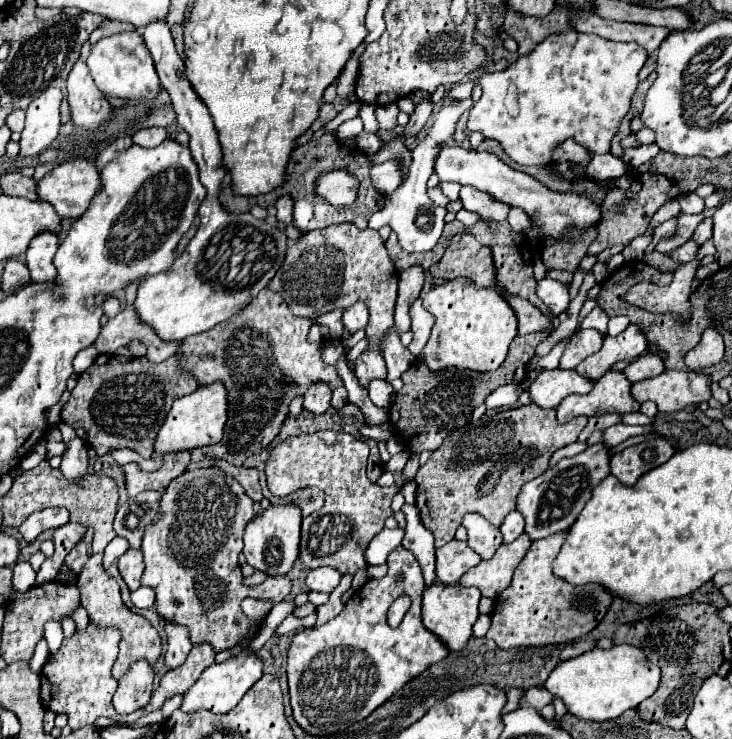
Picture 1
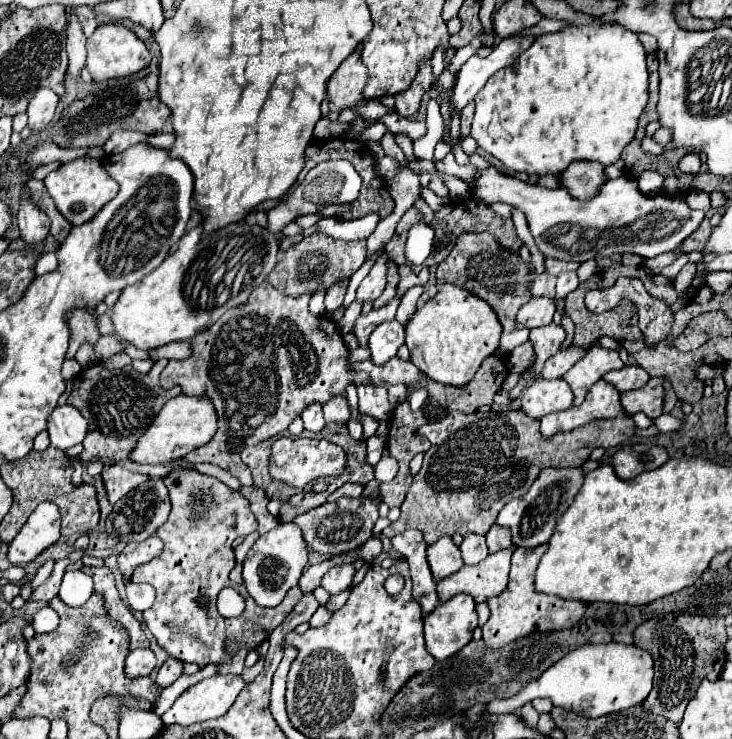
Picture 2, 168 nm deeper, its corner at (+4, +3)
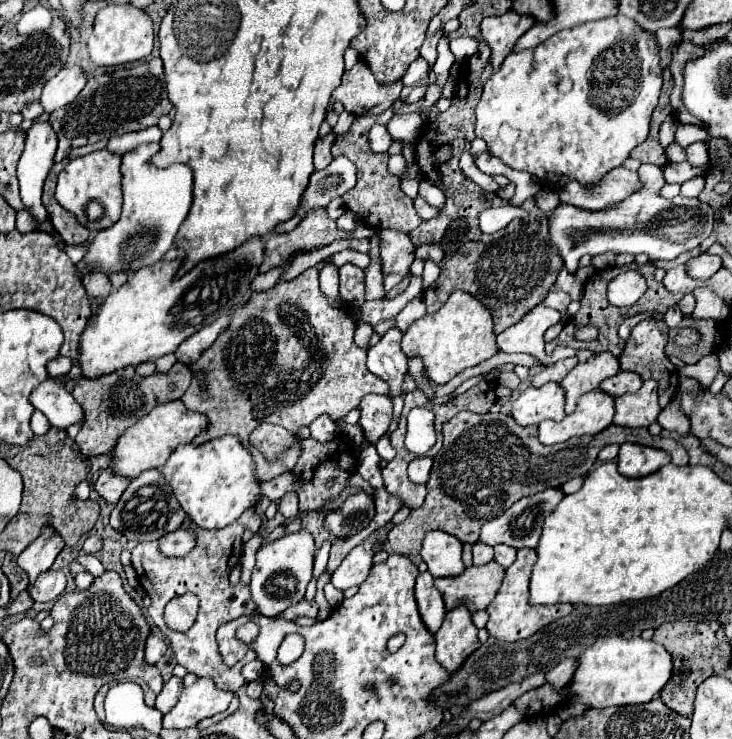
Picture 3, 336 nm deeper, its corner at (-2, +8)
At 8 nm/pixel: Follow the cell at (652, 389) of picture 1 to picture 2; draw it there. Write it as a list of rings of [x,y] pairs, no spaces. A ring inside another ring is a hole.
[[[650,378],[640,390],[630,390],[620,396],[620,404],[628,416],[636,412],[644,412],[650,420],[662,414],[664,404],[664,388],[662,378]]]

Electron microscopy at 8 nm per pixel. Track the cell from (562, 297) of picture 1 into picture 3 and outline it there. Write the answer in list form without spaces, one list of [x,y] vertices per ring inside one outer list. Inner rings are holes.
[[[540,303],[534,309],[530,309],[514,327],[498,335],[498,347],[500,351],[506,353],[516,353],[516,351],[530,353],[544,363],[546,355],[544,355],[542,335],[548,327],[552,327],[558,321],[560,321],[560,313]]]

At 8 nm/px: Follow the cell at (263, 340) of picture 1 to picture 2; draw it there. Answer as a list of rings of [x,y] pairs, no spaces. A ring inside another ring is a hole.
[[[262,282],[244,306],[228,310],[212,328],[190,340],[194,348],[192,358],[168,362],[160,376],[162,388],[182,386],[182,394],[186,396],[206,394],[218,416],[214,438],[188,452],[184,456],[188,462],[216,464],[236,476],[244,486],[252,486],[252,474],[240,460],[240,450],[284,432],[308,404],[324,404],[334,396],[344,396],[350,384],[404,384],[420,388],[426,374],[412,362],[402,362],[400,358],[392,358],[384,366],[356,362],[352,370],[346,370],[350,350],[336,322],[328,316],[314,316],[308,310],[308,302],[308,292],[286,296],[270,282]]]

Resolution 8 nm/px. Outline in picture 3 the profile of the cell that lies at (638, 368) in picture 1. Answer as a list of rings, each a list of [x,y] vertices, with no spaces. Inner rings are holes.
[[[620,371],[614,377],[608,377],[602,381],[600,391],[606,391],[614,397],[620,397],[624,393],[636,393],[642,387],[642,377],[634,371]]]

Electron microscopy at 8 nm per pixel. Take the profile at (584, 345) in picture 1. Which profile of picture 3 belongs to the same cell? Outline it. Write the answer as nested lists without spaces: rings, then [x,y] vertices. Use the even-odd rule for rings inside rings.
[[[568,357],[568,359],[562,359],[558,363],[552,363],[552,365],[546,365],[542,371],[538,371],[534,377],[532,377],[532,385],[534,387],[540,387],[548,381],[562,381],[570,371],[572,367],[578,363],[576,357]]]

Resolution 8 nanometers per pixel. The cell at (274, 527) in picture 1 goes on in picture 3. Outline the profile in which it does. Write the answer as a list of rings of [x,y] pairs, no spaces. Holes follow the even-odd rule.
[[[306,529],[284,535],[284,537],[272,541],[272,543],[266,543],[258,549],[256,565],[252,571],[252,583],[250,583],[252,599],[256,603],[258,613],[262,613],[266,617],[274,617],[304,597],[306,587],[312,579],[314,551],[316,549],[314,549],[312,533]]]

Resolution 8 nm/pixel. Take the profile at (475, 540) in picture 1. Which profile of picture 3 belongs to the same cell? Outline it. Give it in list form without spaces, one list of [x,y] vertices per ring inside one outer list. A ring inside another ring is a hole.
[[[476,541],[472,545],[472,553],[474,553],[474,565],[484,565],[488,561],[492,561],[494,553],[492,553],[492,547],[482,543],[482,541]]]

